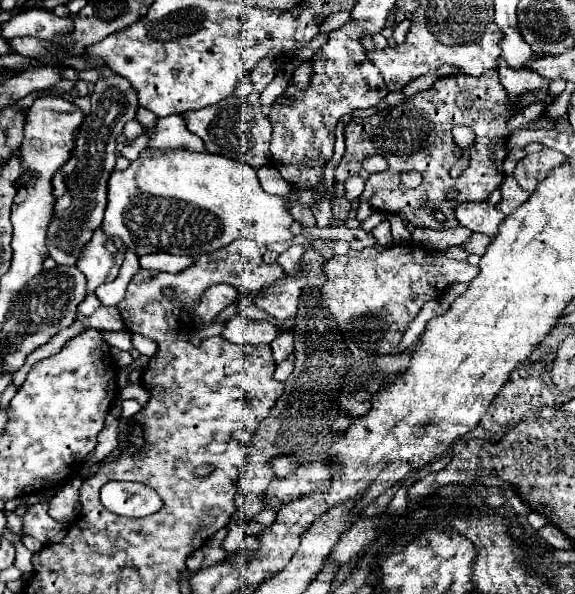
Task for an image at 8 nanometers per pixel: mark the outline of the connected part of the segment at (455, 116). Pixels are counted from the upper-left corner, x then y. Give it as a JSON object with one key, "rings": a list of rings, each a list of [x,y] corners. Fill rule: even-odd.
{"rings":[[[486,71],[480,77],[472,75],[448,75],[436,79],[430,89],[424,89],[412,97],[404,99],[404,111],[384,111],[384,123],[380,127],[348,123],[346,137],[346,153],[344,163],[350,167],[348,175],[360,175],[366,183],[360,201],[368,201],[376,211],[384,213],[404,213],[406,219],[414,227],[442,229],[442,223],[434,219],[434,211],[442,211],[448,217],[448,225],[452,227],[456,215],[454,207],[464,201],[486,201],[488,195],[498,189],[504,181],[502,163],[508,157],[508,139],[510,129],[506,127],[508,119],[520,109],[542,103],[544,109],[556,101],[556,95],[550,95],[546,89],[534,89],[512,101],[500,83],[498,71]],[[454,125],[468,125],[474,133],[474,143],[468,147],[470,167],[454,181],[450,177],[450,167],[460,159],[462,149],[456,145],[452,137]],[[372,153],[380,153],[388,159],[388,169],[384,173],[366,173],[360,169],[362,159]],[[416,169],[422,173],[424,181],[416,189],[406,189],[400,183],[400,173]],[[456,187],[460,197],[456,201],[446,201],[446,193]]]}

